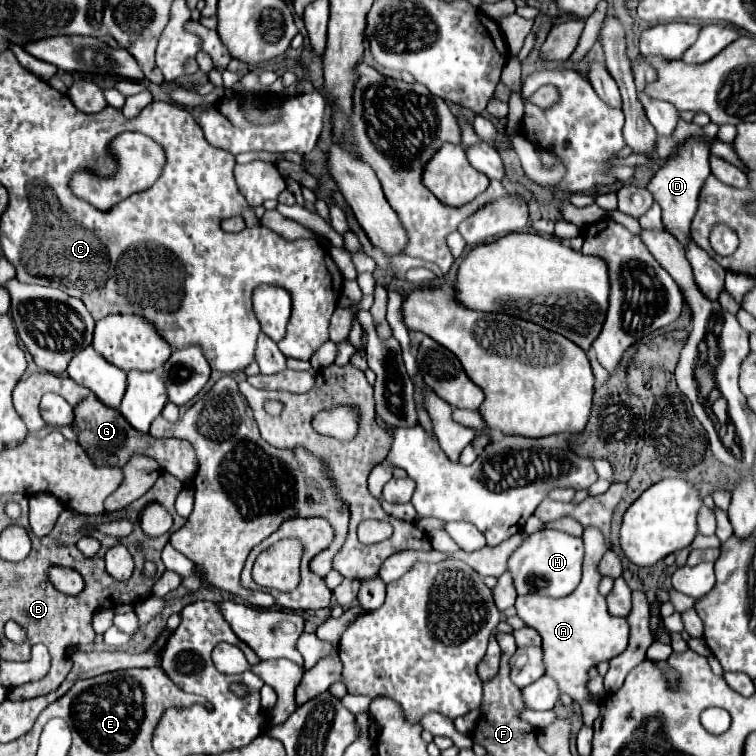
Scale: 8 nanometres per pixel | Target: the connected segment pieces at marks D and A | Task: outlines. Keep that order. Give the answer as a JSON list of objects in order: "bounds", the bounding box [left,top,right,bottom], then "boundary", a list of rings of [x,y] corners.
[{"bounds":[647,142,711,250],"boundary":[[[691,142],[691,144],[685,144],[675,156],[671,156],[667,166],[663,166],[647,184],[647,190],[653,194],[653,198],[663,208],[665,230],[669,234],[673,234],[677,238],[677,242],[683,244],[685,250],[691,240],[691,220],[699,206],[699,192],[709,176],[711,176],[709,152],[707,152],[705,142]]]},{"bounds":[517,526,629,726],"boundary":[[[589,526],[582,535],[584,543],[583,573],[579,588],[565,598],[545,598],[545,596],[525,596],[517,598],[517,616],[531,628],[539,632],[545,648],[545,674],[555,678],[561,692],[569,694],[583,710],[585,726],[593,726],[599,716],[599,700],[595,700],[587,688],[589,668],[603,660],[611,660],[627,648],[629,642],[629,622],[625,618],[615,618],[607,610],[605,596],[599,594],[599,560],[605,554],[605,544],[597,529]]]}]

